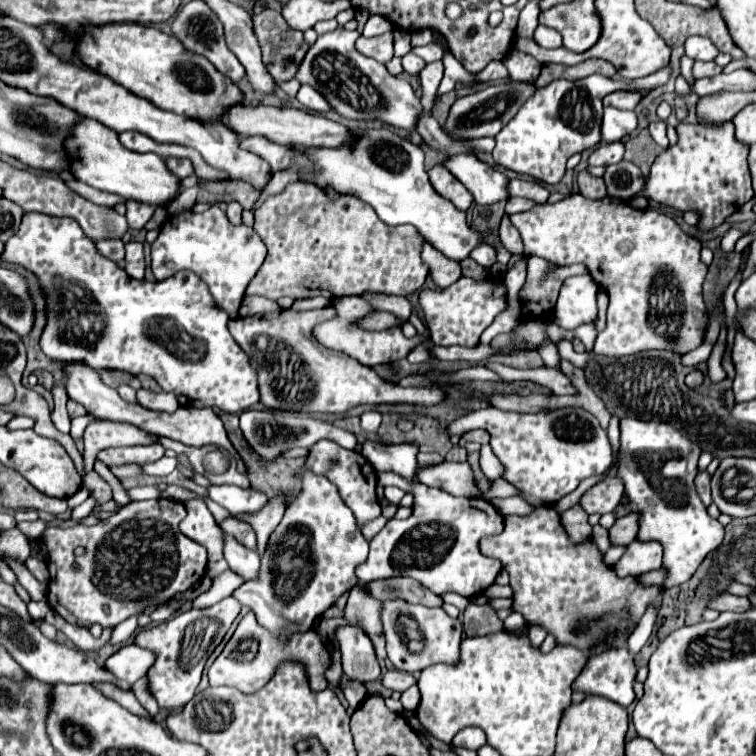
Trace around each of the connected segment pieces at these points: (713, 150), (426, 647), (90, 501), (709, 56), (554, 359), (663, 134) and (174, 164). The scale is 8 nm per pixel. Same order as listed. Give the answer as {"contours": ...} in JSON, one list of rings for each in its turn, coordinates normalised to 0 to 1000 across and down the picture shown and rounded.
{"contours":[[[[902,161],[897,169],[897,190],[868,206],[854,233],[854,249],[841,259],[852,259],[870,270],[892,272],[894,278],[923,278],[923,302],[939,304],[952,299],[968,280],[997,259],[989,228],[989,196],[974,190],[971,167],[958,161],[950,169]]],[[[516,794],[508,796],[505,823],[508,823],[511,849],[513,849],[511,852],[513,870],[524,886],[548,892],[574,878],[593,878],[593,881],[606,878],[611,823],[606,817],[595,817],[585,804],[563,804],[563,802],[540,799],[534,794]]],[[[119,656],[114,663],[111,663],[108,667],[95,675],[94,685],[106,687],[116,683],[123,675],[124,669],[126,660]]],[[[926,48],[910,50],[905,63],[907,63],[907,74],[913,74],[915,79],[942,82],[950,74],[950,66],[944,63],[944,58],[937,50],[926,50]]],[[[722,452],[722,455],[714,460],[714,471],[717,471],[717,476],[720,476],[722,484],[733,484],[733,487],[738,487],[741,471],[738,471],[738,460],[735,460],[730,452]]],[[[860,161],[857,167],[860,177],[862,177],[864,185],[877,197],[882,197],[885,190],[885,184],[882,181],[882,164],[881,161]]],[[[220,212],[220,222],[222,222],[233,235],[238,235],[238,238],[257,230],[251,212]]]]}

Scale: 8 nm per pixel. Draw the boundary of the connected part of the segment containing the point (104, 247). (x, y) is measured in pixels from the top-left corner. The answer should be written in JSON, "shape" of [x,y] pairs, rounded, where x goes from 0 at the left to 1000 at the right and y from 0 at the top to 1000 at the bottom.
{"shape":[[[140,317],[140,320],[127,320],[127,331],[148,344],[148,347],[161,347],[164,344],[164,320],[161,317]]]}

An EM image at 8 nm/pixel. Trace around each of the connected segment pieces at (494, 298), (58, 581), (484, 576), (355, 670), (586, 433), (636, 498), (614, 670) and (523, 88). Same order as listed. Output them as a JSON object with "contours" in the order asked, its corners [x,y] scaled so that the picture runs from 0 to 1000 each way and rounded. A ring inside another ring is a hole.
{"contours":[[[[611,365],[606,373],[601,373],[590,384],[556,386],[556,407],[569,434],[571,452],[577,458],[606,455],[606,458],[630,460],[638,439],[653,426],[653,421],[661,413],[672,407],[672,381],[667,376],[667,368],[661,365],[646,365],[638,373]]],[[[209,659],[172,664],[127,696],[63,696],[50,714],[63,725],[61,746],[66,754],[66,770],[61,794],[66,804],[77,810],[87,823],[101,828],[119,831],[124,825],[132,825],[135,831],[151,831],[172,815],[185,812],[190,804],[217,799],[235,783],[251,780],[272,759],[272,725],[246,712],[235,701],[235,693],[243,688],[243,683],[243,667],[222,659]],[[101,722],[108,722],[114,730],[108,735],[98,735]]],[[[497,624],[500,640],[524,638],[534,651],[548,656],[545,680],[537,688],[516,688],[492,714],[487,738],[471,749],[471,762],[479,772],[519,765],[542,762],[574,786],[603,783],[608,788],[627,788],[640,783],[661,759],[664,746],[653,738],[643,738],[632,730],[632,714],[664,704],[664,680],[640,659],[606,659],[582,646],[569,646],[553,638],[542,638],[521,624]]],[[[476,828],[447,831],[444,844],[452,860],[452,884],[463,897],[476,902],[503,897],[503,881],[495,865],[492,847]]],[[[651,537],[646,542],[632,542],[608,550],[593,561],[593,566],[614,566],[614,571],[630,563],[643,566],[648,571],[648,590],[667,616],[664,632],[675,638],[688,651],[688,656],[706,672],[720,667],[730,669],[733,664],[754,653],[772,632],[796,627],[810,614],[810,595],[802,571],[791,561],[791,556],[770,540],[738,540],[738,542],[717,542],[712,548],[685,548],[685,545],[667,545]]],[[[823,553],[820,556],[820,614],[815,622],[815,630],[825,640],[825,656],[828,664],[820,664],[812,672],[815,685],[831,683],[831,680],[844,680],[844,706],[841,714],[847,717],[870,717],[878,725],[876,735],[876,751],[881,754],[881,765],[873,772],[878,780],[905,772],[915,765],[921,751],[929,746],[929,741],[944,730],[955,714],[958,714],[958,696],[939,685],[934,677],[934,669],[929,667],[918,632],[923,627],[923,606],[926,606],[926,590],[913,585],[897,566],[878,556],[847,556],[847,553]]],[[[817,857],[778,870],[770,892],[757,905],[757,910],[772,918],[807,923],[810,929],[831,937],[839,929],[839,897],[839,868],[831,862],[831,857]]],[[[669,108],[659,114],[646,114],[624,127],[606,130],[593,151],[590,159],[590,172],[595,172],[603,180],[611,183],[640,183],[640,180],[656,180],[688,146],[688,140],[706,124],[709,114],[706,111],[693,111],[693,108]]]]}

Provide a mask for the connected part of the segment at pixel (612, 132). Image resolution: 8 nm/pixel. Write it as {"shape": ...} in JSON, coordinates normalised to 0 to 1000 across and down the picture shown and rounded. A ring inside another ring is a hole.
{"shape":[[[799,143],[799,159],[796,159],[796,185],[799,188],[817,188],[836,172],[841,172],[844,156],[839,148],[815,146],[815,143]]]}

